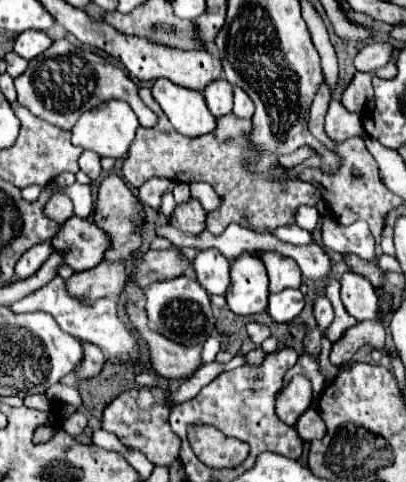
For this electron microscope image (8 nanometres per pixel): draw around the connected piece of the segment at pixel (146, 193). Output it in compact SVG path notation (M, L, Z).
M151 178L149 182L145 182L141 188L139 188L139 200L149 206L149 208L159 208L161 204L161 194L167 192L167 190L173 190L173 182L169 182L167 178Z

